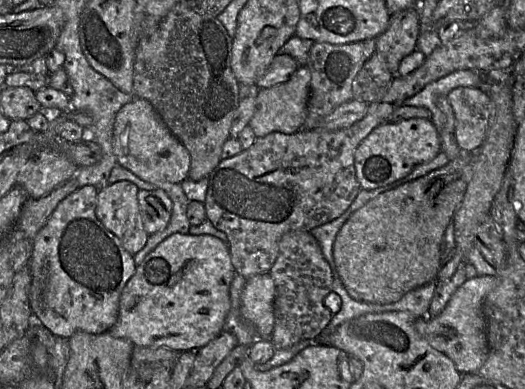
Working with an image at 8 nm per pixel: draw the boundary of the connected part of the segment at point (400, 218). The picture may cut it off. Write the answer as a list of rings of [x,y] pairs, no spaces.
[[[461,151],[445,166],[381,193],[348,217],[335,237],[333,260],[344,288],[353,299],[389,304],[398,301],[408,291],[436,280],[444,232],[462,200],[471,176],[473,156],[474,152]]]

